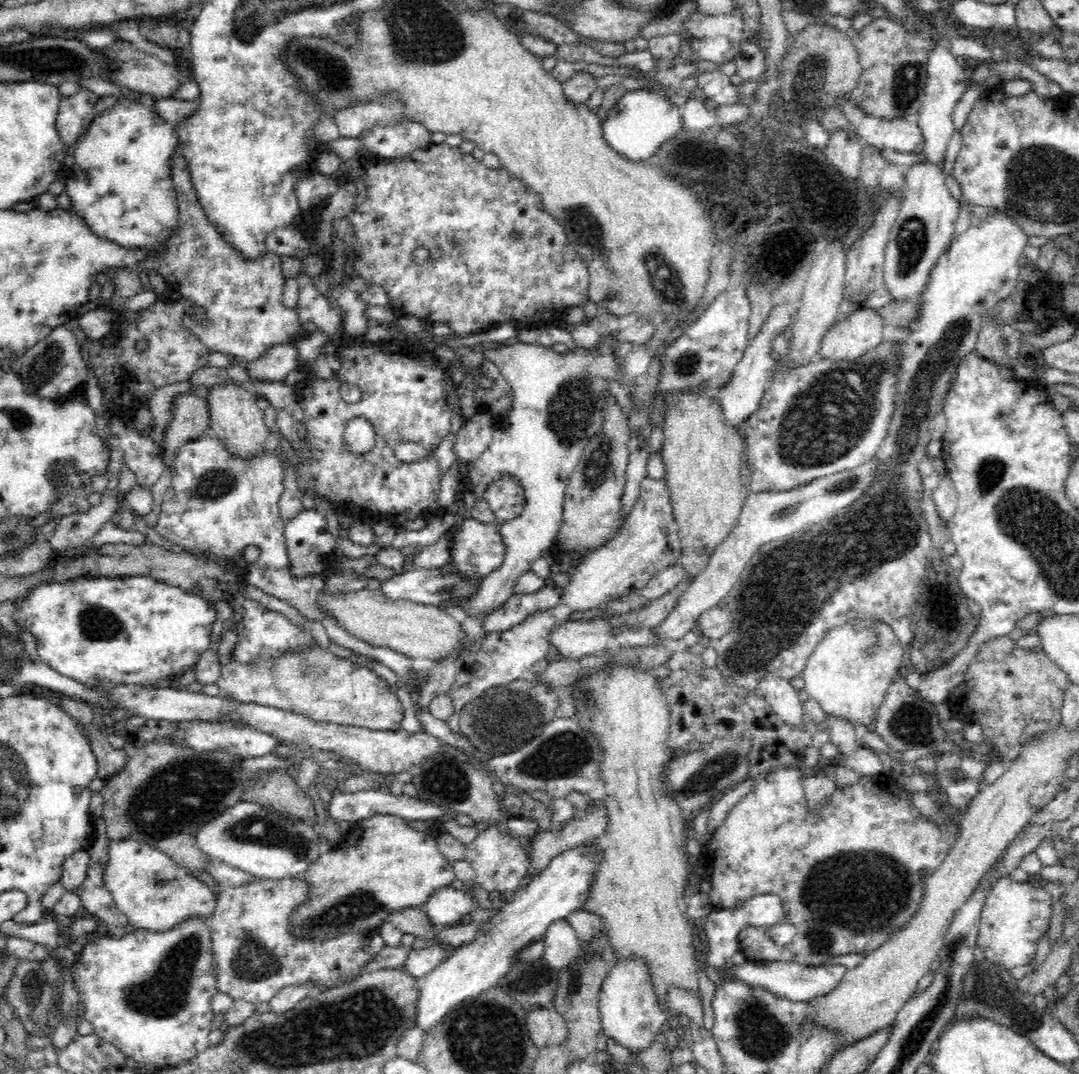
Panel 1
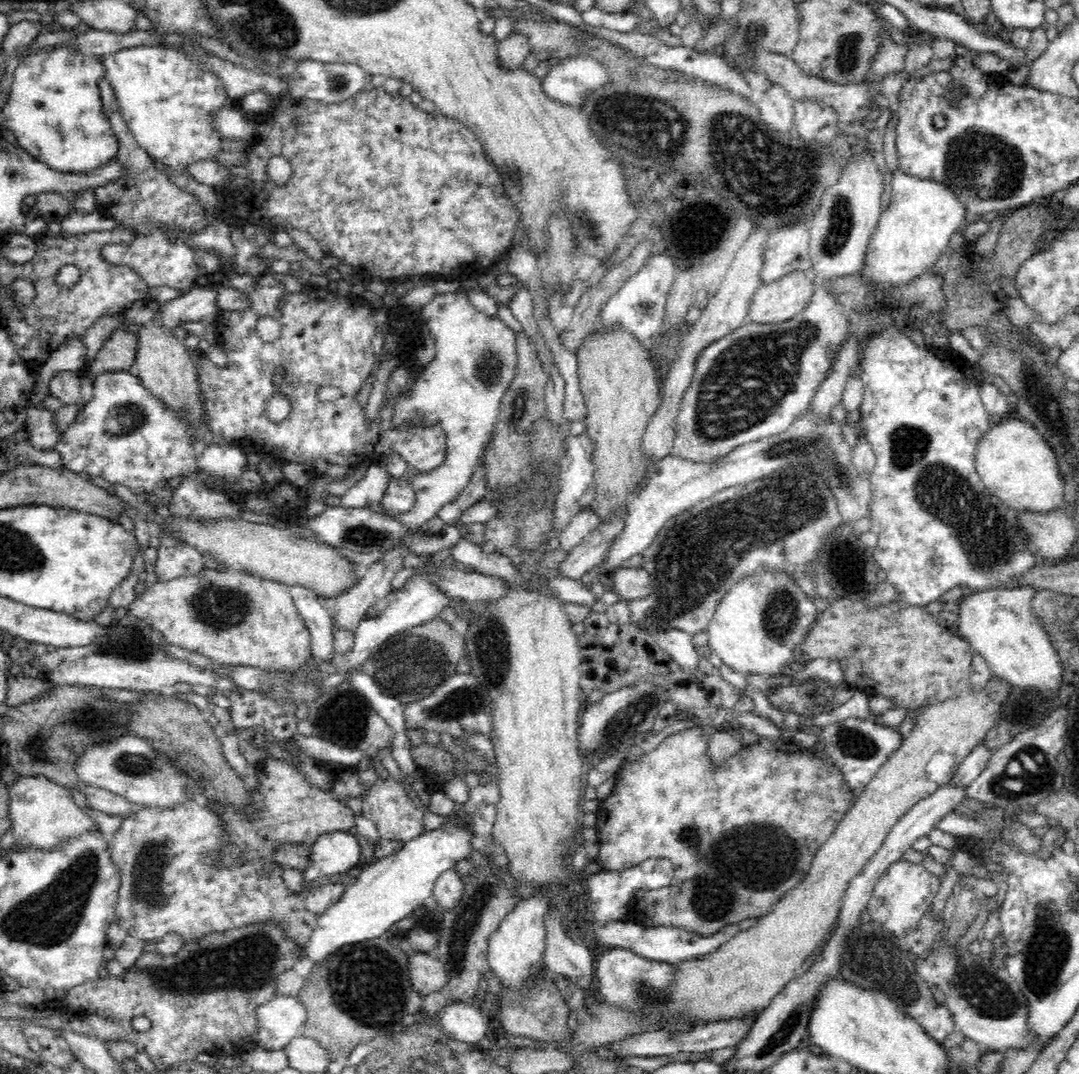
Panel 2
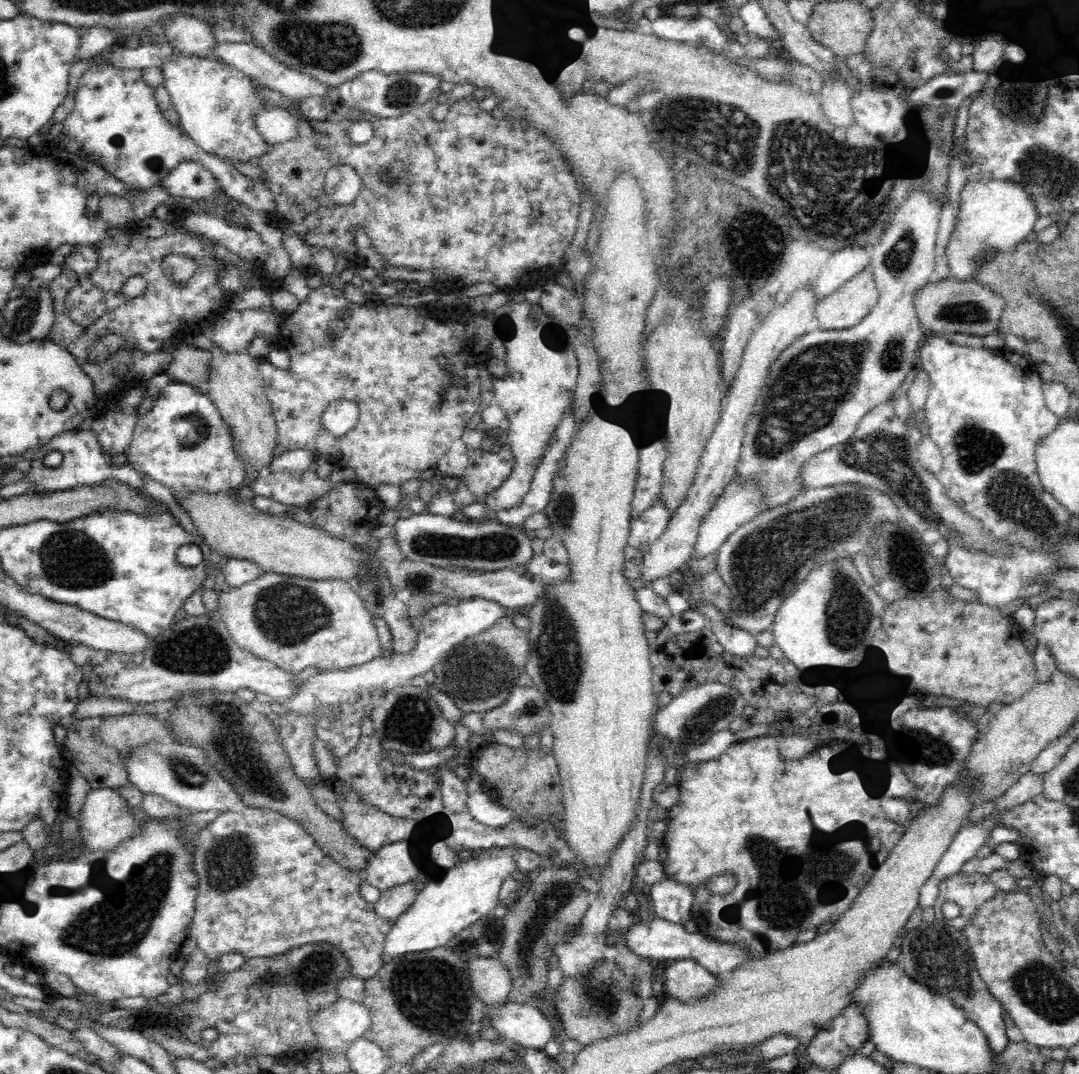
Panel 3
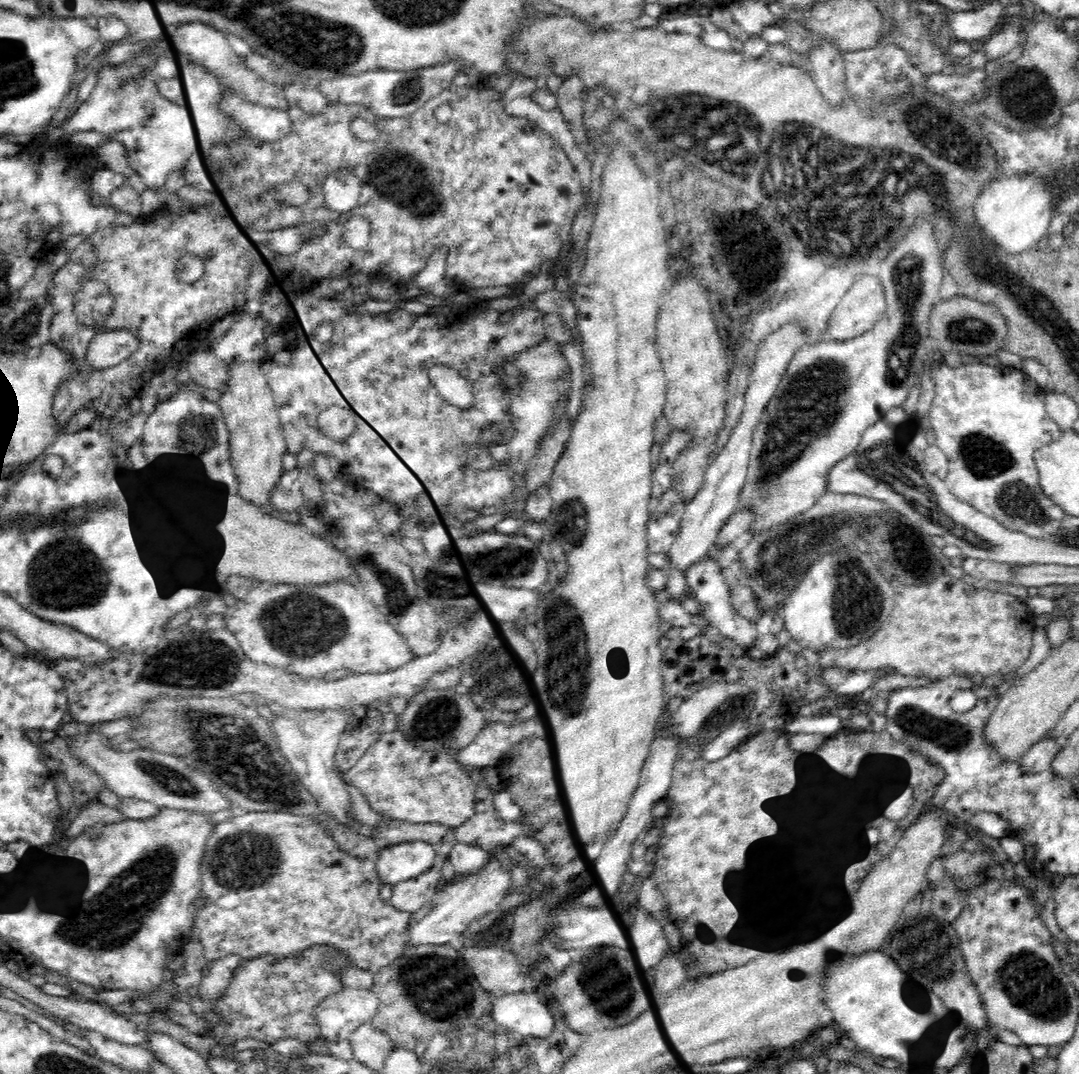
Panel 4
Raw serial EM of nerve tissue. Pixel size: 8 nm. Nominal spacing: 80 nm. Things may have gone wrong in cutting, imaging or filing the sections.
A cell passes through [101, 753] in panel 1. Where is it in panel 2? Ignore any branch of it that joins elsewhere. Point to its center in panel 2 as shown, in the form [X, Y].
[21, 688]

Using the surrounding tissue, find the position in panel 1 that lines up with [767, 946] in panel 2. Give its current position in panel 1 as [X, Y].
[877, 978]

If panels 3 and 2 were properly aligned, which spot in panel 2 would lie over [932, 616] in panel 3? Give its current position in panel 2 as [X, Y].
[865, 608]

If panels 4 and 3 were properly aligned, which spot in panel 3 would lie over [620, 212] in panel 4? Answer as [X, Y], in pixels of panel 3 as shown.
[619, 213]

